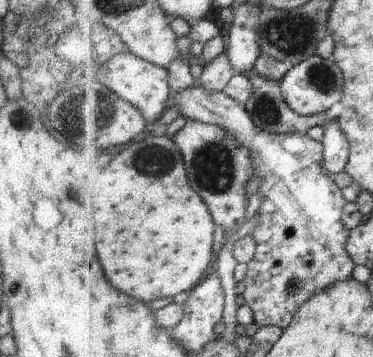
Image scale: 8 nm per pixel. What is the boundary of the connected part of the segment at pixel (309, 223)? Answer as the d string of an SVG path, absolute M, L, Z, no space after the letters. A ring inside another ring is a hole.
M199 83L182 91L173 92L170 103L175 105L180 115L188 121L196 120L217 125L233 134L243 147L251 151L251 157L255 161L255 177L260 178L261 203L257 211L257 223L250 233L255 239L257 252L255 258L247 264L248 270L243 280L245 291L242 296L244 305L251 307L258 328L278 326L283 330L287 329L306 301L317 293L329 289L337 281L353 279L353 269L356 266L354 258L347 251L351 229L343 223L343 212L347 202L341 187L323 173L322 143L299 131L291 131L283 135L269 133L251 119L251 115L239 101L224 92L207 93Z

